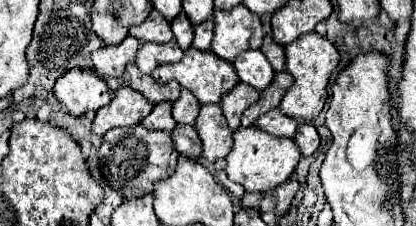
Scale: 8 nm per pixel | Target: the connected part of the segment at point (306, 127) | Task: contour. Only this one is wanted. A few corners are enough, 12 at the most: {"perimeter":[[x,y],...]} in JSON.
{"perimeter":[[298,122],[294,142],[302,156],[320,144],[314,124]]}

